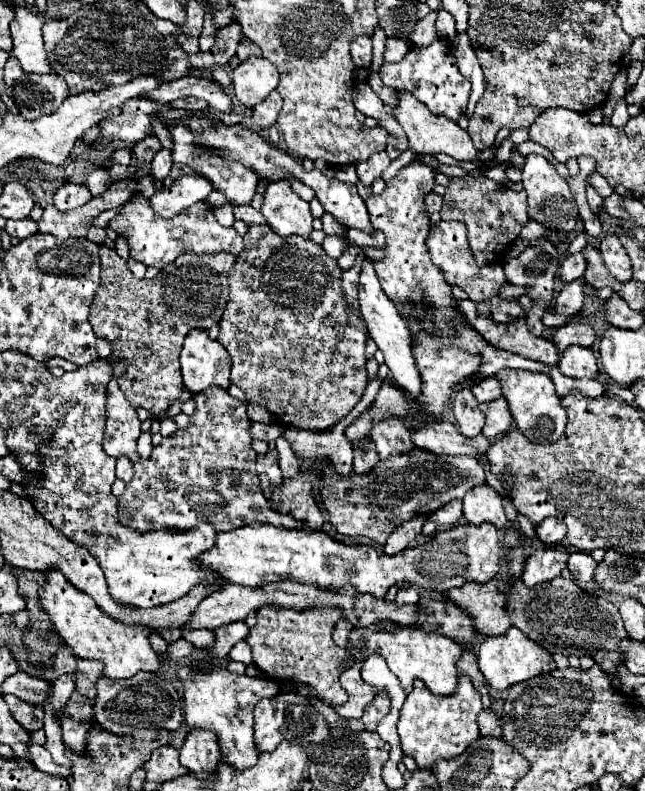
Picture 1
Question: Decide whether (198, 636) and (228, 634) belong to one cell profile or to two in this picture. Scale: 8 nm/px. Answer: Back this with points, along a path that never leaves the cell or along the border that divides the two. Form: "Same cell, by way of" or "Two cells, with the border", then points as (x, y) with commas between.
Two cells, with the border (201, 649), (204, 648), (204, 646), (209, 646), (210, 644), (212, 644), (214, 636), (212, 630)

